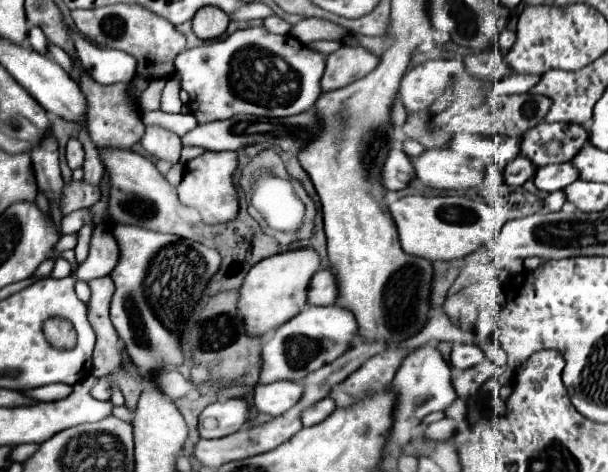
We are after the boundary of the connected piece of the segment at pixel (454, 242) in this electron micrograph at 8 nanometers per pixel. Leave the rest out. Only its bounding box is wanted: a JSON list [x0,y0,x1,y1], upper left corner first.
[389,196,497,260]

